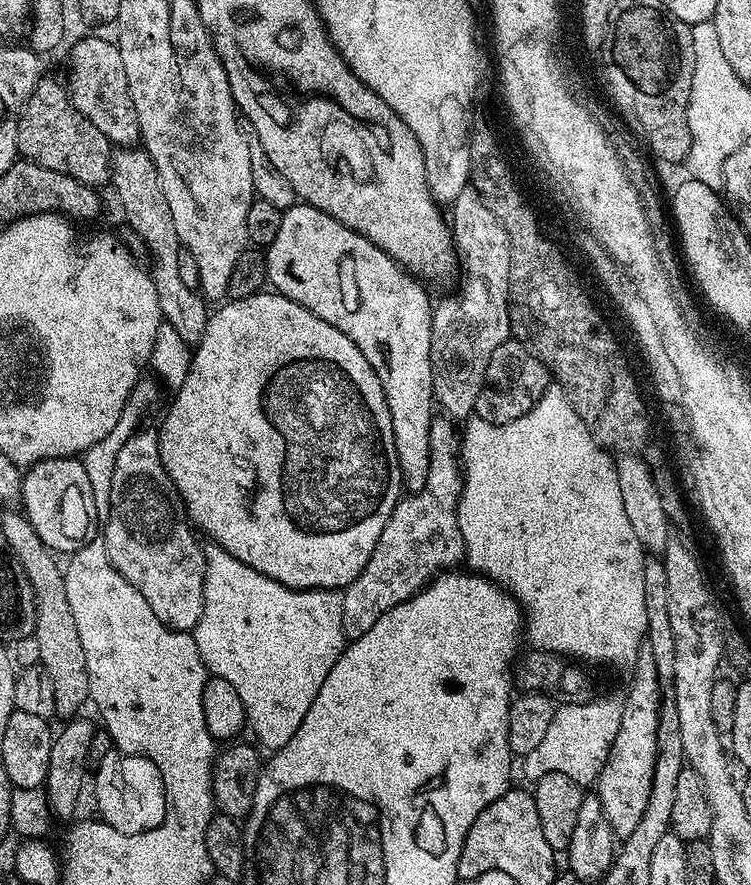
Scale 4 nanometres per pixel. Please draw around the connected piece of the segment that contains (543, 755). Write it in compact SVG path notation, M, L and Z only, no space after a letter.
M604 696L585 700L582 704L561 703L542 737L542 743L522 758L524 776L529 782L541 780L546 774L566 774L581 786L595 785L602 766L606 766L608 752L618 738L618 726L622 726L623 703Z

